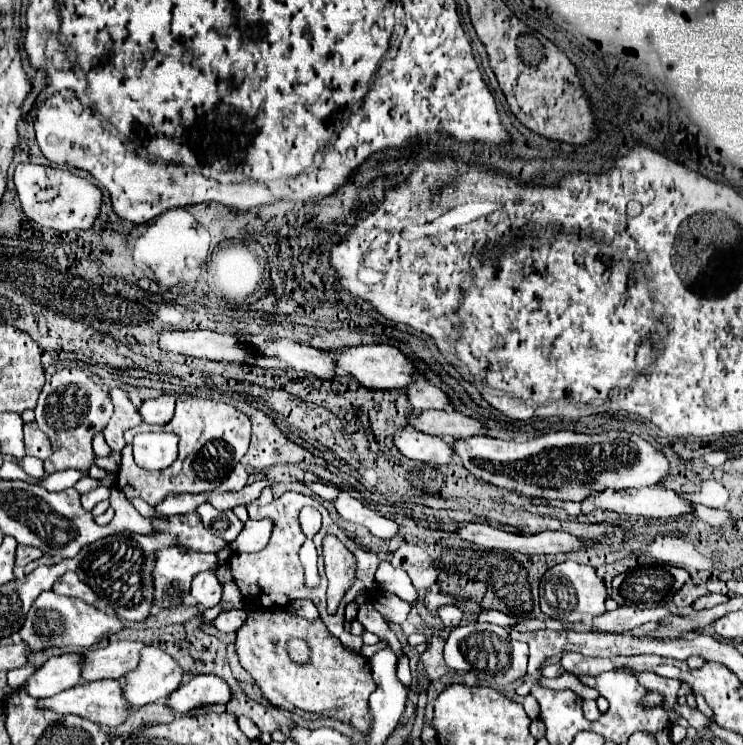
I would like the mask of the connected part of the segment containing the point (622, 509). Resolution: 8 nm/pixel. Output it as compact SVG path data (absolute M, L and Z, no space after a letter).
M632 488L632 490L604 490L592 494L592 498L582 502L582 512L592 512L594 508L616 510L620 514L646 516L646 518L672 518L690 514L694 510L692 502L670 488Z

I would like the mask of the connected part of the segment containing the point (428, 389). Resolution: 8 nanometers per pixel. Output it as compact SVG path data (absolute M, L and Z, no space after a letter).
M422 380L414 382L412 386L406 386L406 394L416 412L424 412L430 408L446 410L452 406L450 398L440 388L436 388L434 384L422 384Z

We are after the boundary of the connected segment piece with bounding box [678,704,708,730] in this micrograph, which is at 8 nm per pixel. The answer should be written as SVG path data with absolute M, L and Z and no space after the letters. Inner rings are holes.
M686 704L684 706L678 706L678 710L680 710L680 714L690 722L690 726L692 728L704 728L704 724L708 724L708 720L706 720L706 716L700 712L700 710L690 710Z

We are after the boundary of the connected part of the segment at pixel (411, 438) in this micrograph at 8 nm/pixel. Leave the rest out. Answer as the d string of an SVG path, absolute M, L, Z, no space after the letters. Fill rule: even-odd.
M404 428L394 436L394 444L398 450L412 460L432 462L432 464L450 464L454 462L454 448L442 438L428 436L424 432L416 432L412 428Z

